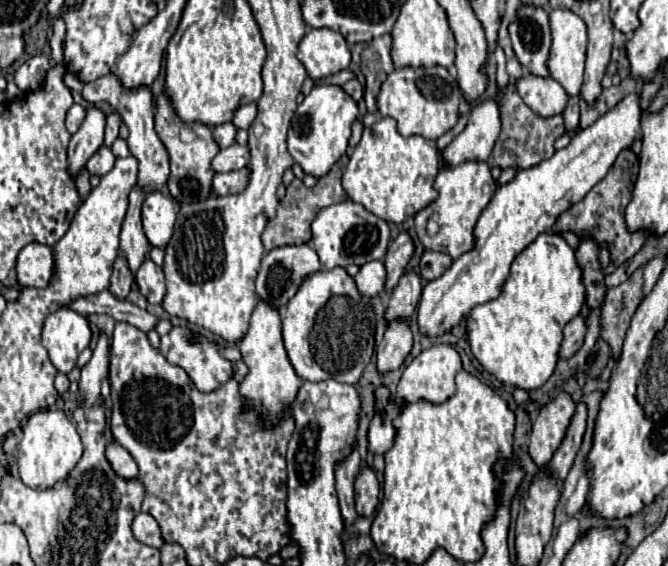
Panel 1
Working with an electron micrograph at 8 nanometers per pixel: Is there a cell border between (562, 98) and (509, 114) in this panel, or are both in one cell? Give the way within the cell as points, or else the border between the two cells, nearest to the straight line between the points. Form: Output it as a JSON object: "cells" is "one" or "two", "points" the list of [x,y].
{"cells":"two","points":[[514,84],[522,101],[538,115],[548,118],[552,115],[563,113]]}

